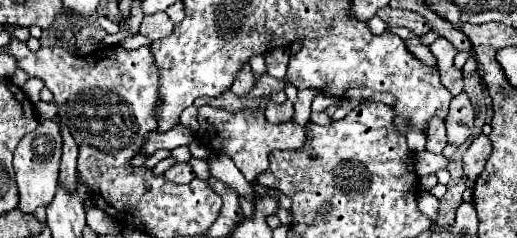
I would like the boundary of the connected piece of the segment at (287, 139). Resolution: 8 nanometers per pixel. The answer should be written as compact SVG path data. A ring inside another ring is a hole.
M262 97L262 103L254 111L236 111L230 113L222 107L202 105L198 107L198 131L194 133L196 141L204 145L210 151L226 153L236 167L242 171L242 175L252 183L258 173L264 173L268 169L268 153L274 149L300 149L306 141L304 127L288 121L282 125L272 125L264 117L264 109L270 97Z

